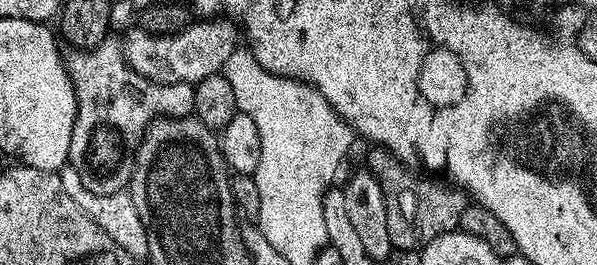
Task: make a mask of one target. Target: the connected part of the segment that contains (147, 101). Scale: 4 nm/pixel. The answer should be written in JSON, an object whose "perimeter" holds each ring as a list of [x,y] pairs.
{"perimeter":[[[106,39],[99,46],[92,49],[74,49],[68,48],[65,53],[65,64],[69,77],[75,86],[76,93],[76,122],[73,123],[72,138],[69,142],[69,161],[70,164],[81,175],[81,179],[85,183],[85,187],[89,187],[89,191],[97,191],[101,195],[109,195],[110,193],[124,192],[131,184],[131,175],[135,172],[135,151],[139,148],[139,142],[142,141],[144,132],[152,121],[161,117],[190,117],[195,112],[195,85],[189,82],[173,83],[172,85],[158,85],[151,82],[150,79],[138,74],[137,71],[127,65],[126,59],[123,57],[123,47],[118,40]]]}

